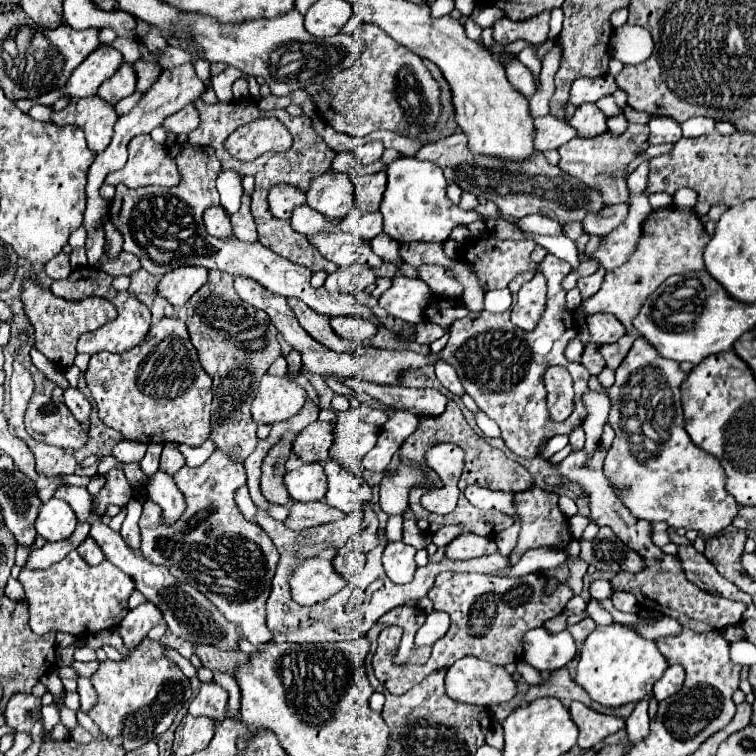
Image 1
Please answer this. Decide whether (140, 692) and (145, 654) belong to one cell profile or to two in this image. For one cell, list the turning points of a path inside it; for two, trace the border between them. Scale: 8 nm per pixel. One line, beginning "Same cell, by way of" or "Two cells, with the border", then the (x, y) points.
Same cell, by way of (145, 673)

